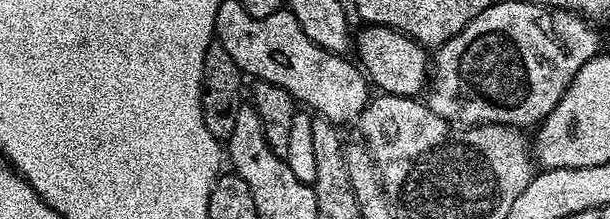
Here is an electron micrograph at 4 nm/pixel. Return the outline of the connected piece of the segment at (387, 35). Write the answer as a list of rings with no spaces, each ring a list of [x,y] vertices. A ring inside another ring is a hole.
[[[367,24],[362,28],[359,34],[355,34],[354,51],[358,53],[357,60],[370,83],[382,93],[398,94],[401,97],[419,96],[430,74],[430,59],[425,46],[387,25]]]

